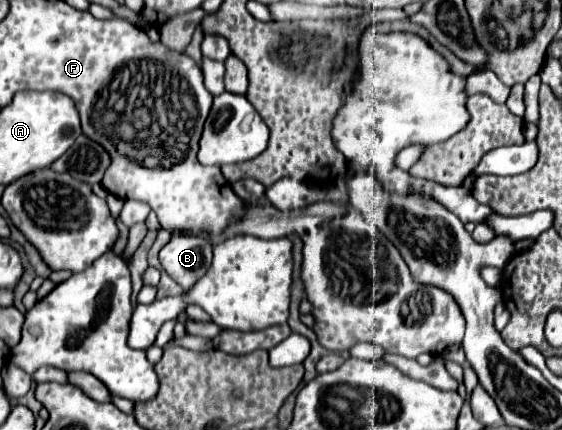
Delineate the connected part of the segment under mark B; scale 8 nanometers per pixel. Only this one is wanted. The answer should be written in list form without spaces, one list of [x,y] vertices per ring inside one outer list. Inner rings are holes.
[[[173,237],[161,251],[159,261],[165,273],[181,287],[189,289],[211,265],[213,245],[199,237]]]

